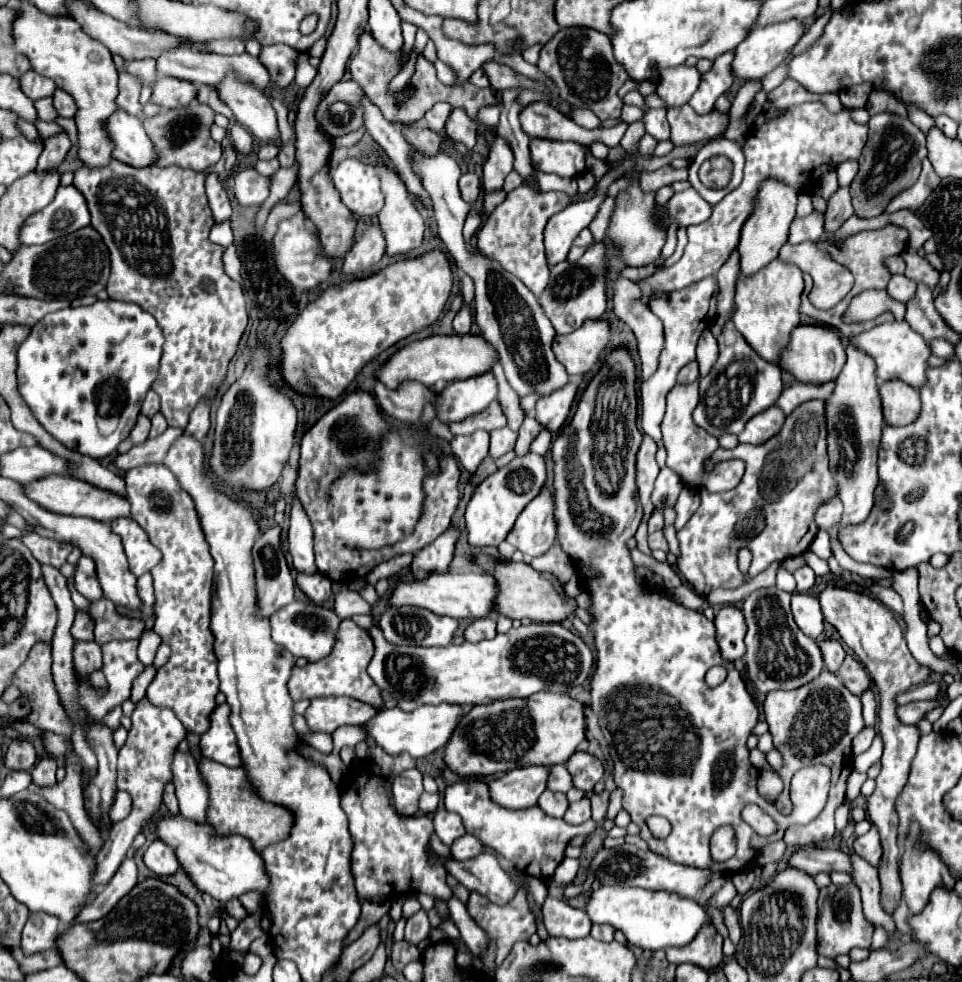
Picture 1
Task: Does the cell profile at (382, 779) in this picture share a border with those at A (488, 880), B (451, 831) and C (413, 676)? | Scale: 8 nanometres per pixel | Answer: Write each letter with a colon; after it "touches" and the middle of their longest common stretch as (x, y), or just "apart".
A: touches (444, 866)
B: touches (432, 823)
C: apart

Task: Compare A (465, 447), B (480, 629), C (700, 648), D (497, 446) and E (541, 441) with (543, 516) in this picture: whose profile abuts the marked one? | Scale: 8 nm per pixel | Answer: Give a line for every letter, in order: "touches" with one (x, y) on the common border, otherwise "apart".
A: apart
B: apart
C: touches (554, 511)
D: apart
E: apart

